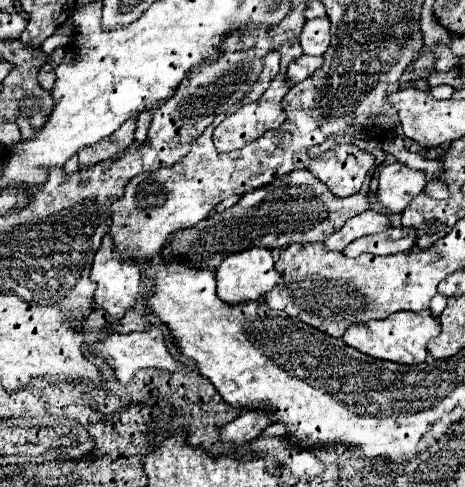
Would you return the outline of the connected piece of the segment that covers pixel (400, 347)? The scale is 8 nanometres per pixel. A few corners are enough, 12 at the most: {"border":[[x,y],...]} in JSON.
{"border":[[431,310],[351,326],[343,342],[371,358],[425,362]]}

